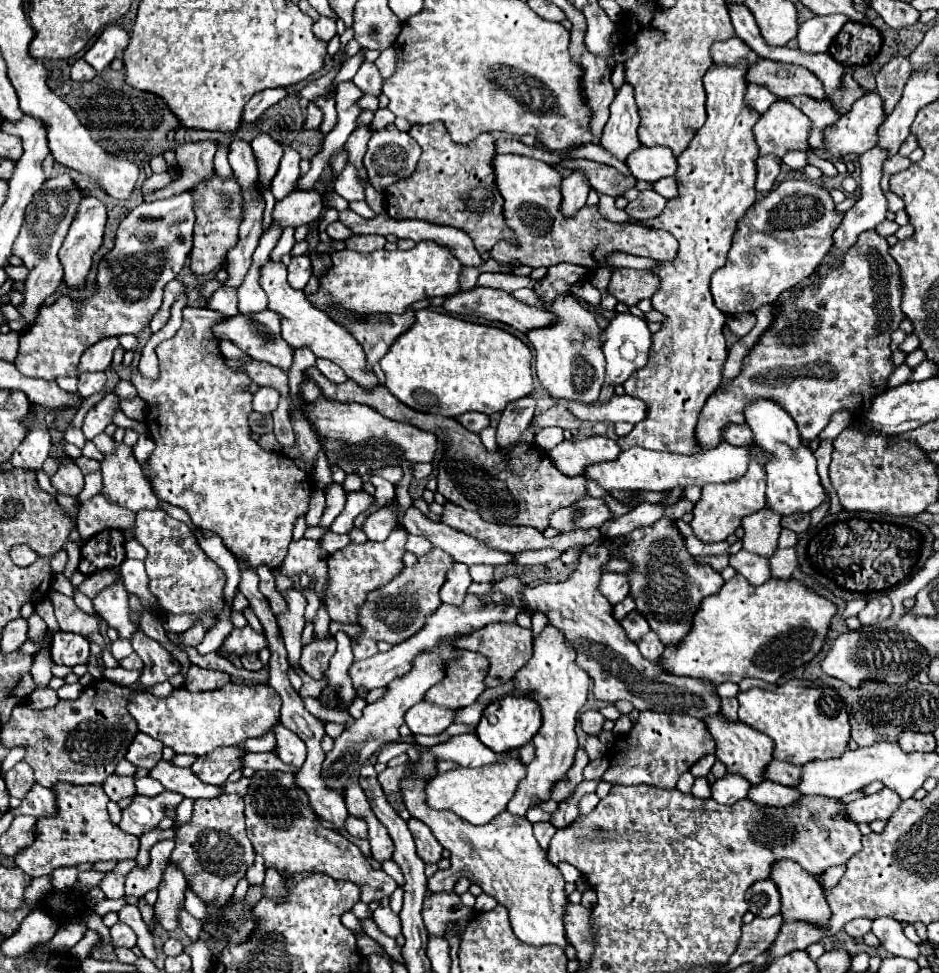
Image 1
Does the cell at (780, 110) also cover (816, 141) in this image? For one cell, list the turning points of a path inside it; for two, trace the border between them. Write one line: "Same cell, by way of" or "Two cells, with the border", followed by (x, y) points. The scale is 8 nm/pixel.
Two cells, with the border (786, 99), (812, 121), (812, 129), (810, 130), (808, 140), (810, 146)

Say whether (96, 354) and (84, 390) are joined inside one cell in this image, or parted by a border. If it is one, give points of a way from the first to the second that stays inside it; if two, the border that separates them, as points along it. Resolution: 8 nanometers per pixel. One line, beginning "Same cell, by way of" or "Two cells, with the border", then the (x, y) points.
Two cells, with the border (78, 378), (83, 373), (105, 372)

